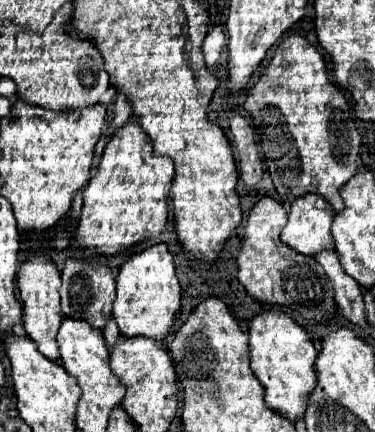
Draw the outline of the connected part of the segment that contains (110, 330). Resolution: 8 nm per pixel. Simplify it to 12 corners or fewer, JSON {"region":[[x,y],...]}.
{"region":[[114,319],[108,321],[104,329],[108,349],[114,347],[118,335],[118,325]]}

